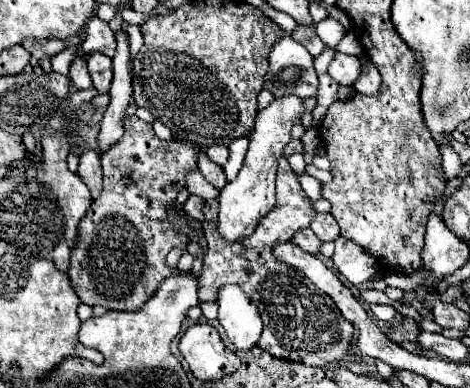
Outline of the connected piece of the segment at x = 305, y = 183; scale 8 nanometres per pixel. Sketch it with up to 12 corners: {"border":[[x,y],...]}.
{"border":[[300,175],[302,189],[312,201],[318,201],[322,185],[310,175]]}

